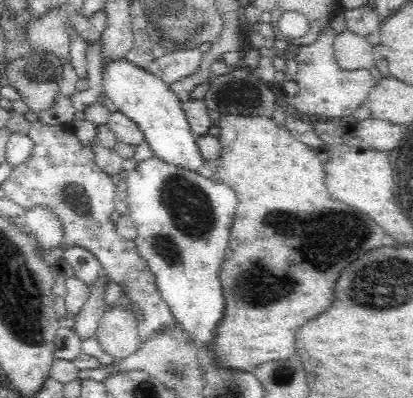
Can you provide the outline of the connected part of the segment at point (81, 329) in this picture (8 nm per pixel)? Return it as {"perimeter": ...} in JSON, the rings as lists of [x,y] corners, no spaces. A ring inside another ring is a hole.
{"perimeter":[[[101,276],[101,282],[90,291],[89,299],[69,324],[75,332],[74,335],[81,341],[93,338],[97,332],[97,327],[104,314],[103,290],[105,288],[106,282],[104,276]]]}

